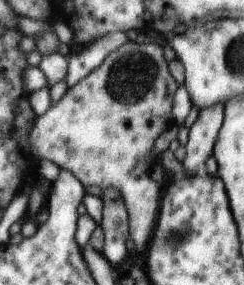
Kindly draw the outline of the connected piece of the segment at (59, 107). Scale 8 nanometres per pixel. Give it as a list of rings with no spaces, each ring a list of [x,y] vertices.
[[[133,42],[112,51],[92,69],[81,81],[65,90],[63,97],[42,114],[37,116],[31,129],[33,157],[47,159],[61,169],[69,170],[83,187],[99,187],[99,189],[117,189],[127,213],[128,237],[133,241],[137,253],[145,251],[149,245],[149,237],[155,225],[157,209],[157,184],[149,179],[149,149],[153,141],[167,131],[169,125],[176,125],[171,115],[173,94],[177,82],[168,68],[163,49],[156,44]]]

